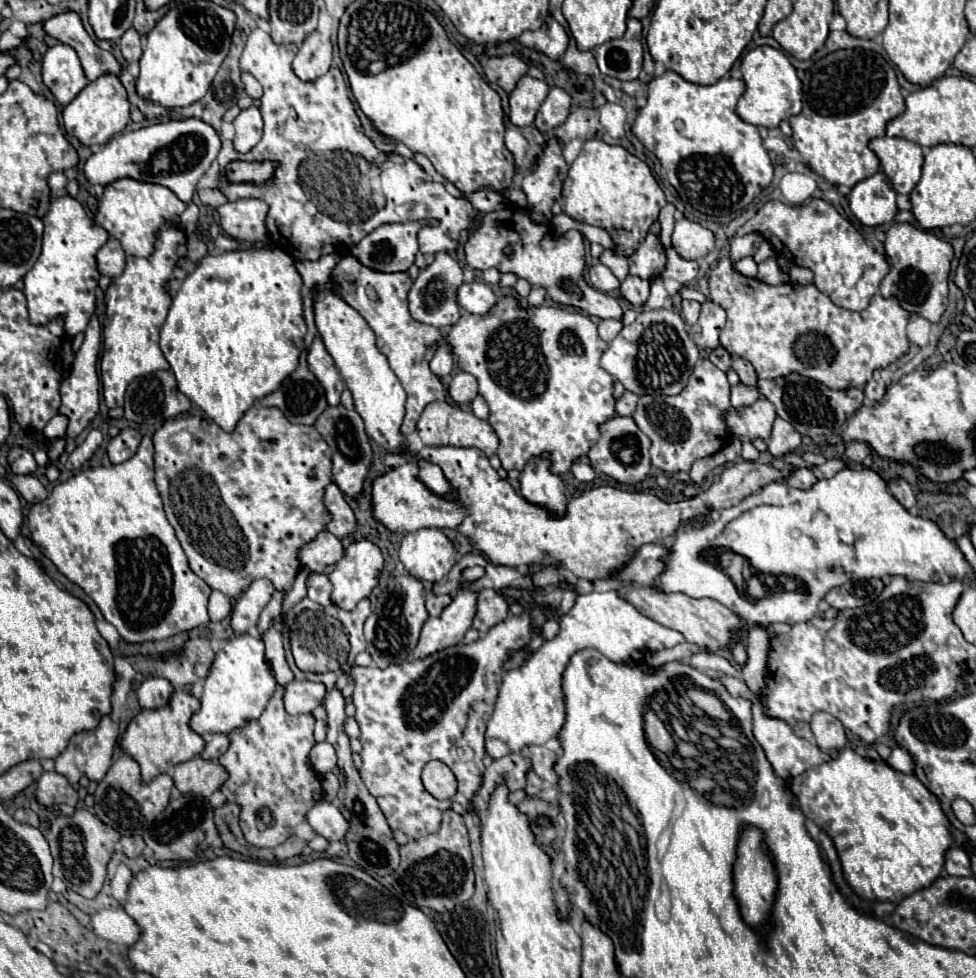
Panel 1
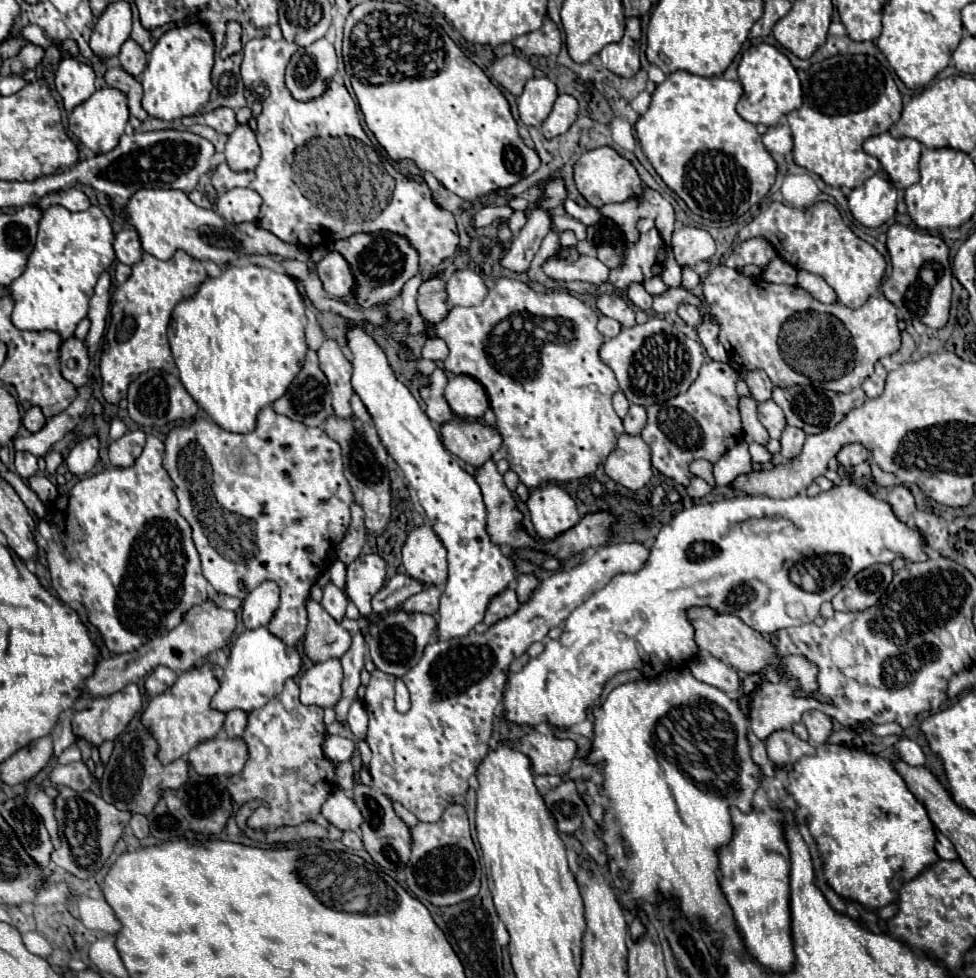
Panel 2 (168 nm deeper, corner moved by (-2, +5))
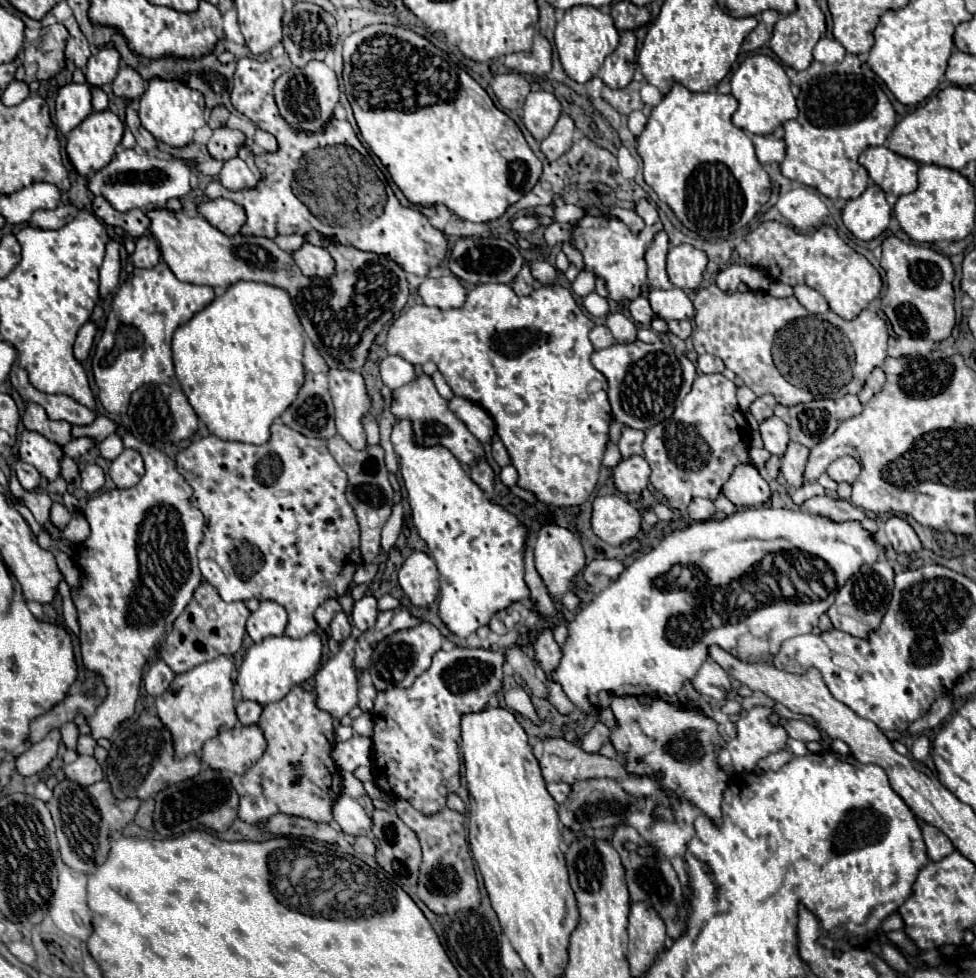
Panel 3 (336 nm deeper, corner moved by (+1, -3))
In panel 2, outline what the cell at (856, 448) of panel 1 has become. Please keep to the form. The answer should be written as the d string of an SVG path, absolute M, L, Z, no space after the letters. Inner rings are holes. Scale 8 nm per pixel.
M846 444L840 452L838 452L838 462L846 468L852 468L860 462L866 462L868 458L868 450L862 446L862 444Z

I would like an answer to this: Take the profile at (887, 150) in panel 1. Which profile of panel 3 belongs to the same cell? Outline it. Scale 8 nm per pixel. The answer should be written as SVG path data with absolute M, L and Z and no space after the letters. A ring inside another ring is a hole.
M885 146L867 148L859 156L859 164L869 172L869 178L883 188L885 194L903 196L917 190L917 162L899 156Z

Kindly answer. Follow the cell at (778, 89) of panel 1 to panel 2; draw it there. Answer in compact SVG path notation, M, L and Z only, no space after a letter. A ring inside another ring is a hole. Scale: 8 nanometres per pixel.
M772 44L750 46L742 54L742 60L738 66L738 76L740 76L740 84L744 86L744 94L742 94L736 110L744 120L748 120L752 124L776 126L784 114L798 110L802 104L802 88L800 88L796 68L790 64L786 54Z

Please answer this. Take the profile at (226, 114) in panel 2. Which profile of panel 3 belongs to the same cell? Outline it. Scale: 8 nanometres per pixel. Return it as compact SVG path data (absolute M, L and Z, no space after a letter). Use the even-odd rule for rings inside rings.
M217 104L217 106L213 106L213 108L209 110L209 122L207 122L207 124L209 124L211 130L215 130L215 128L225 126L227 118L229 118L229 110L227 110L223 104Z

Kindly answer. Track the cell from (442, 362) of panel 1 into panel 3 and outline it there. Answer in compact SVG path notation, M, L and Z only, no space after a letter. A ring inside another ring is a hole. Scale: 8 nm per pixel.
M417 374L411 382L403 384L401 388L393 390L393 400L391 400L391 412L397 420L409 420L413 424L413 436L415 442L423 448L427 446L443 446L447 448L455 458L459 458L461 464L471 466L479 458L485 456L485 450L481 442L469 432L465 422L461 422L447 406L447 400L443 400L427 374Z

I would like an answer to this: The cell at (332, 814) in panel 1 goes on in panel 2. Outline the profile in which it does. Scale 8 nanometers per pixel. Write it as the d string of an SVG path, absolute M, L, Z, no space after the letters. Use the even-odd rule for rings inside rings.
M334 788L334 792L328 796L328 800L322 806L322 816L340 830L352 830L358 832L360 828L360 810L356 804L352 804L352 798L344 794L342 788Z

